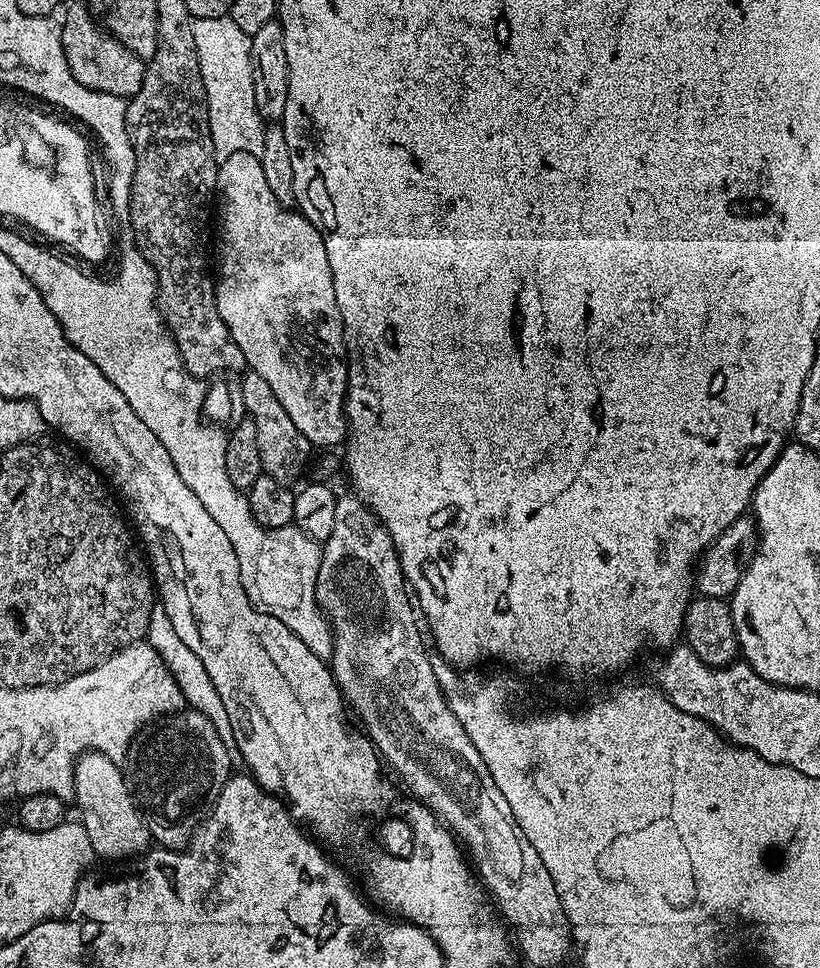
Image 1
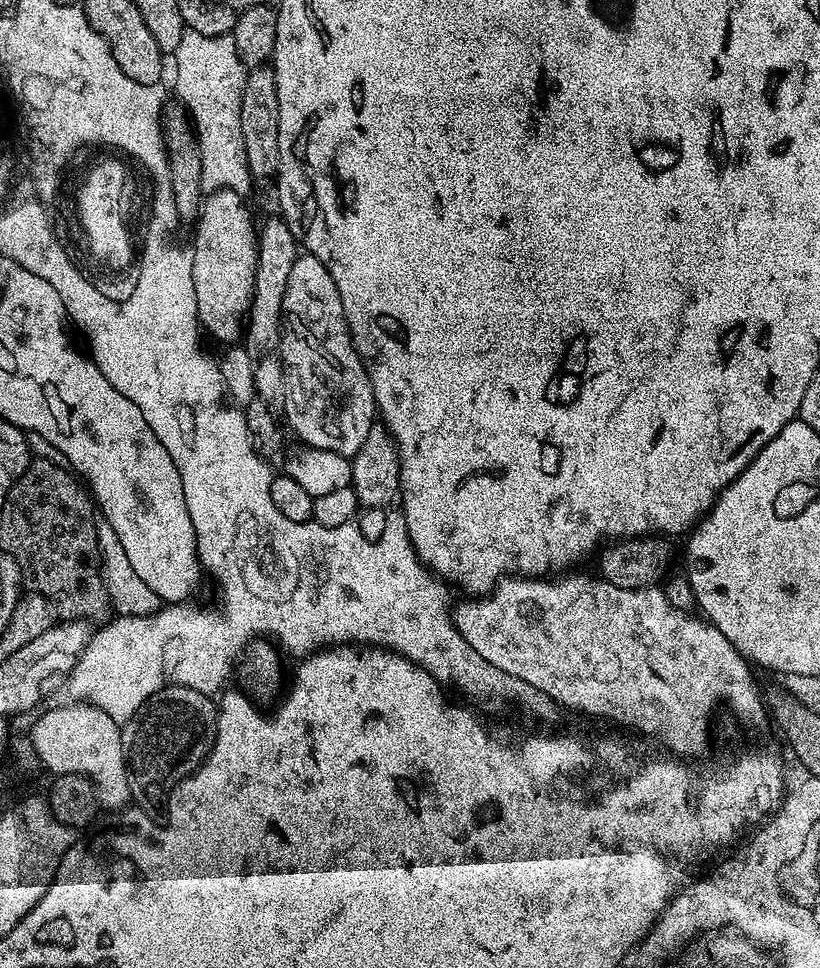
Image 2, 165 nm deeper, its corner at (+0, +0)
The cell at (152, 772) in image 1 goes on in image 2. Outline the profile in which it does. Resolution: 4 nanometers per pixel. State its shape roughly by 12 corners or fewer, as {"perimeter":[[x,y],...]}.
{"perimeter":[[163,688],[123,721],[131,799],[149,806],[216,741],[213,697]]}

